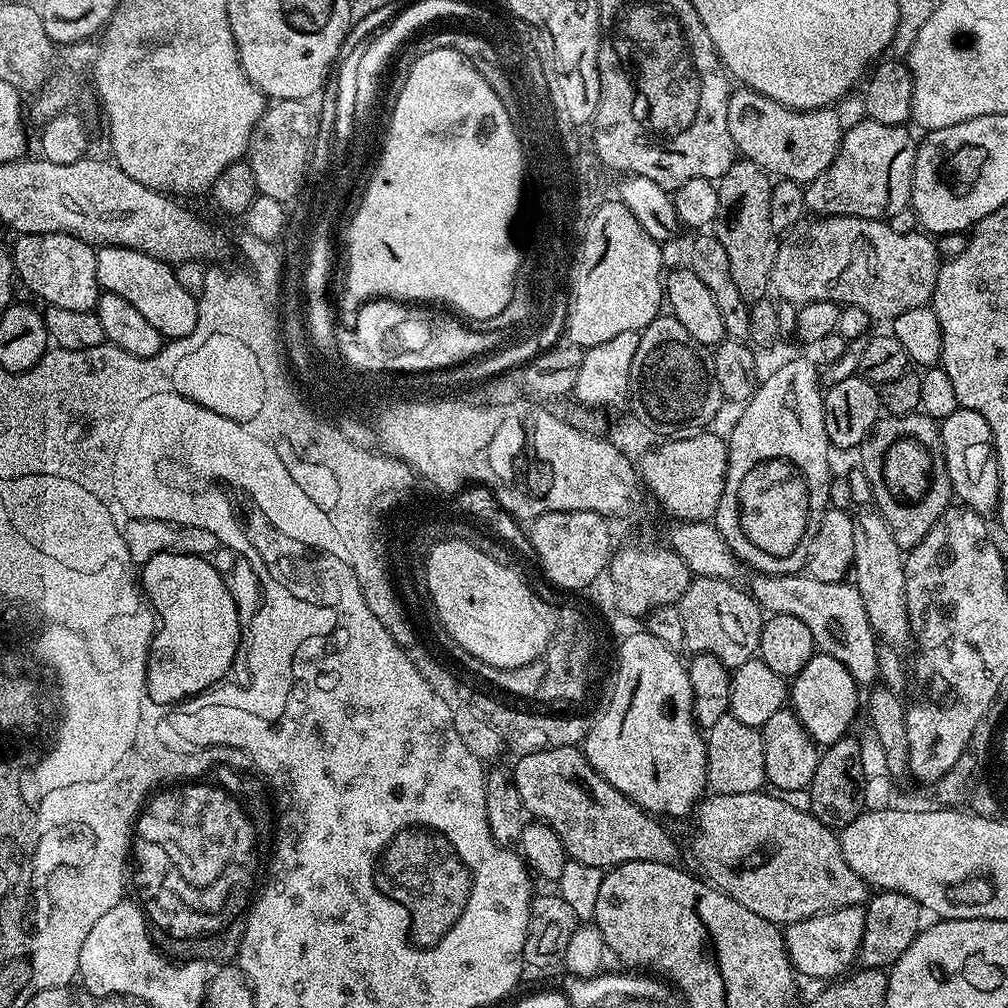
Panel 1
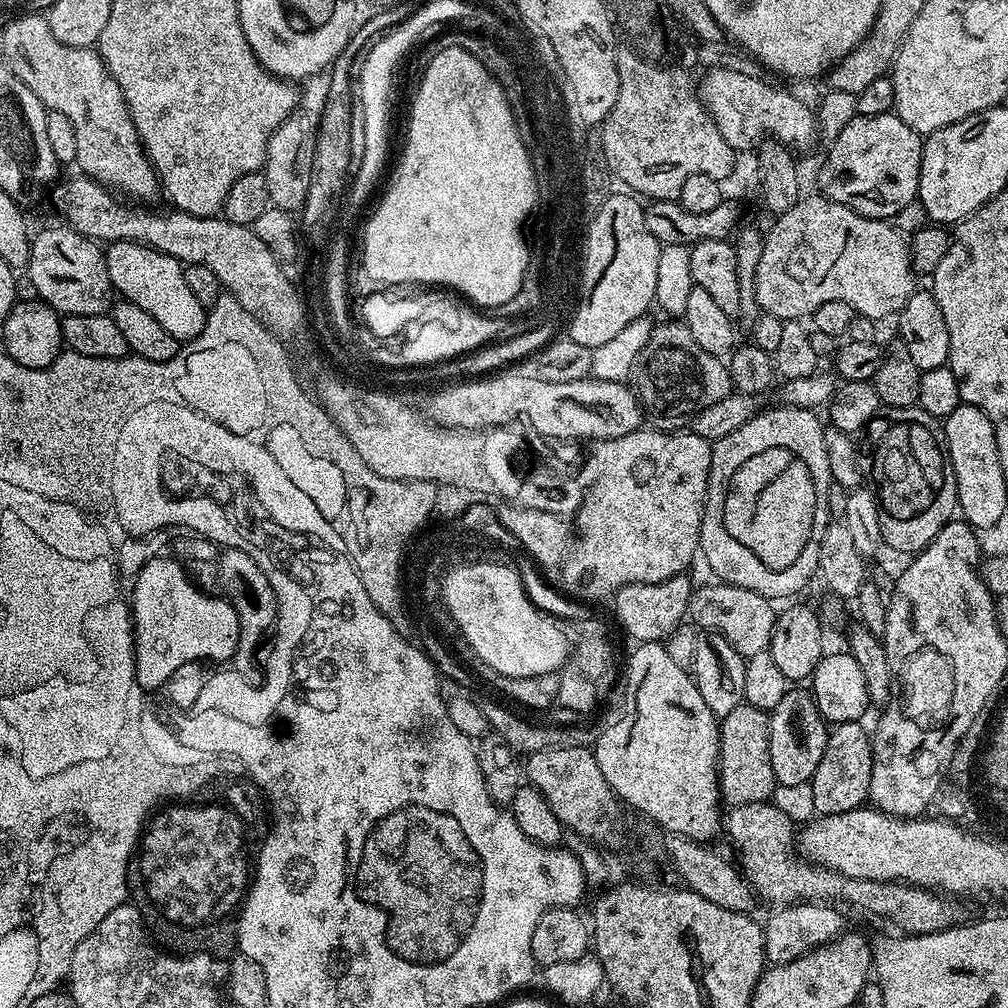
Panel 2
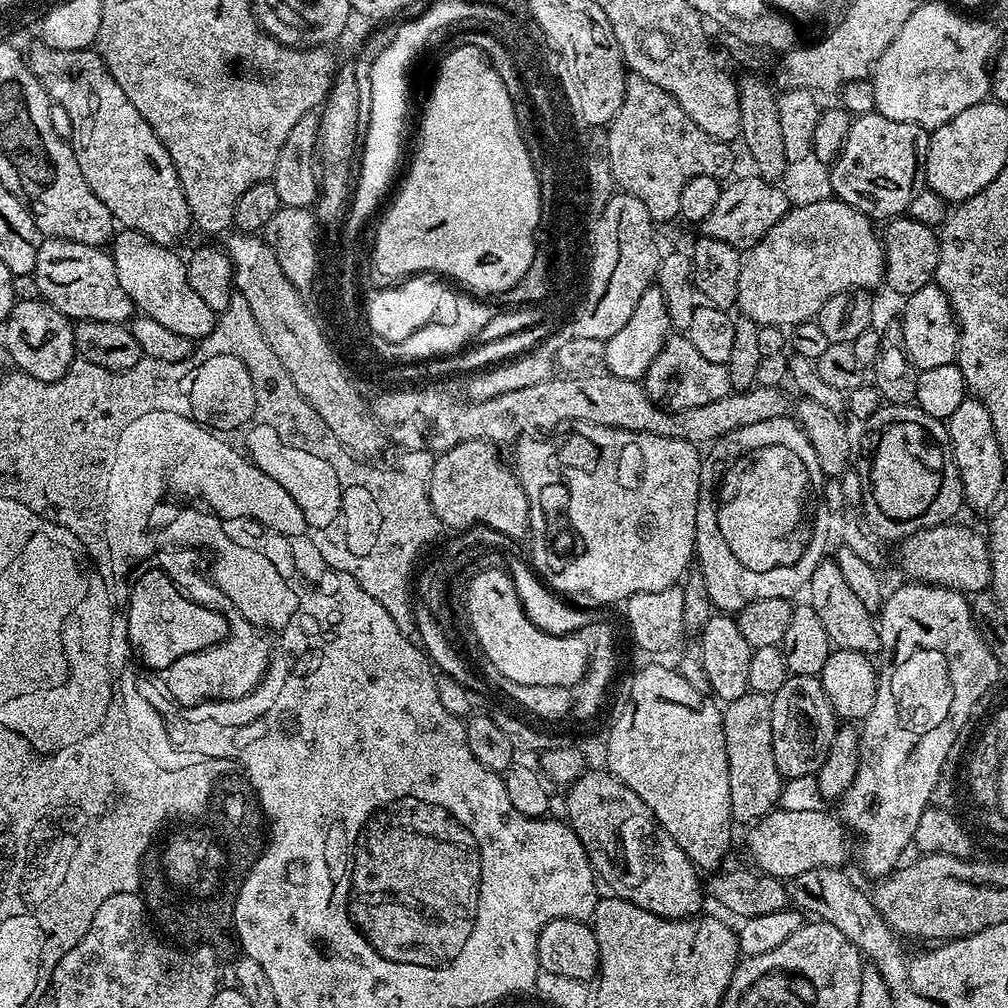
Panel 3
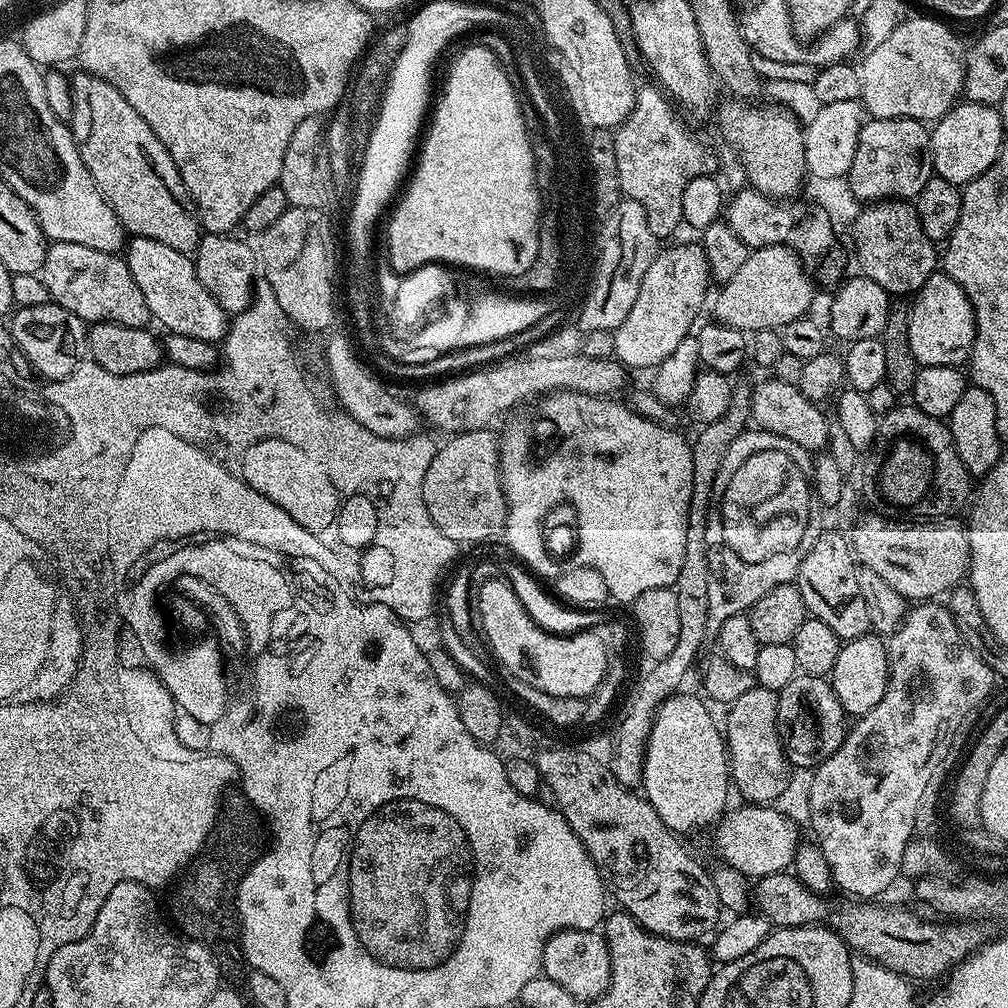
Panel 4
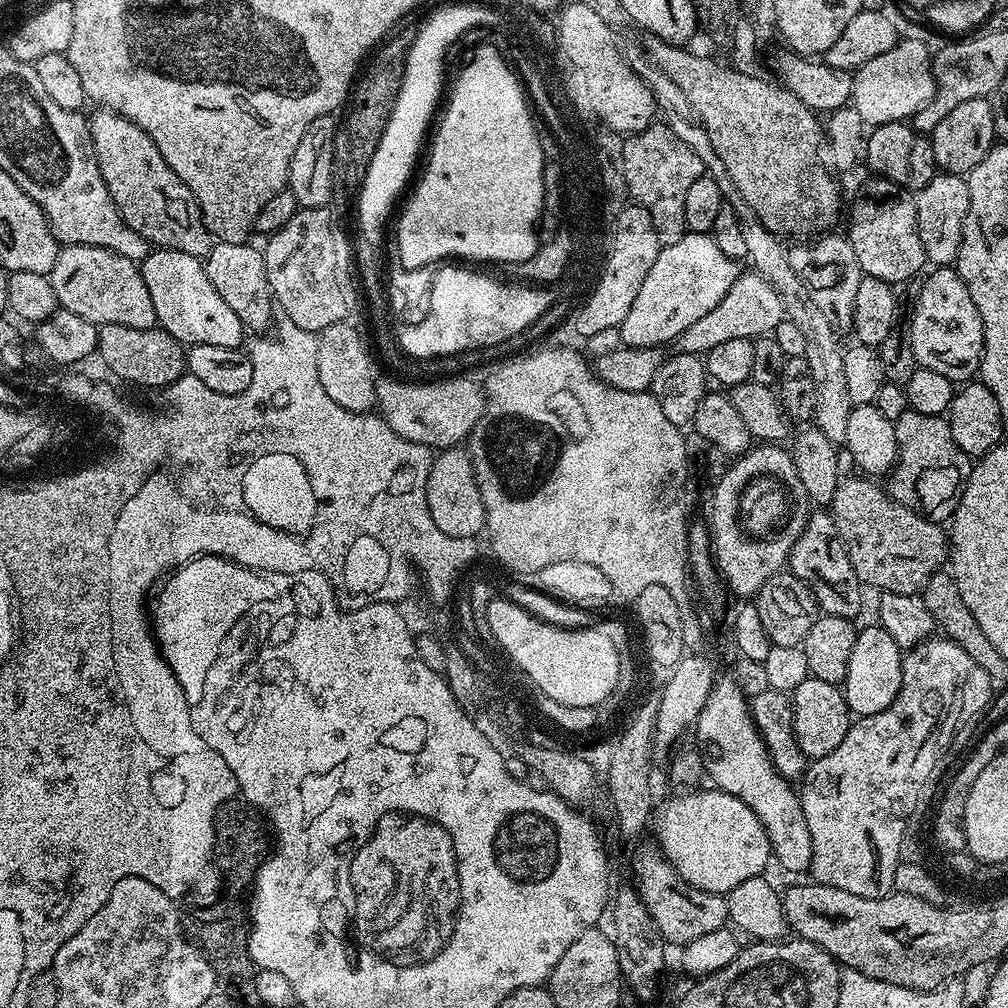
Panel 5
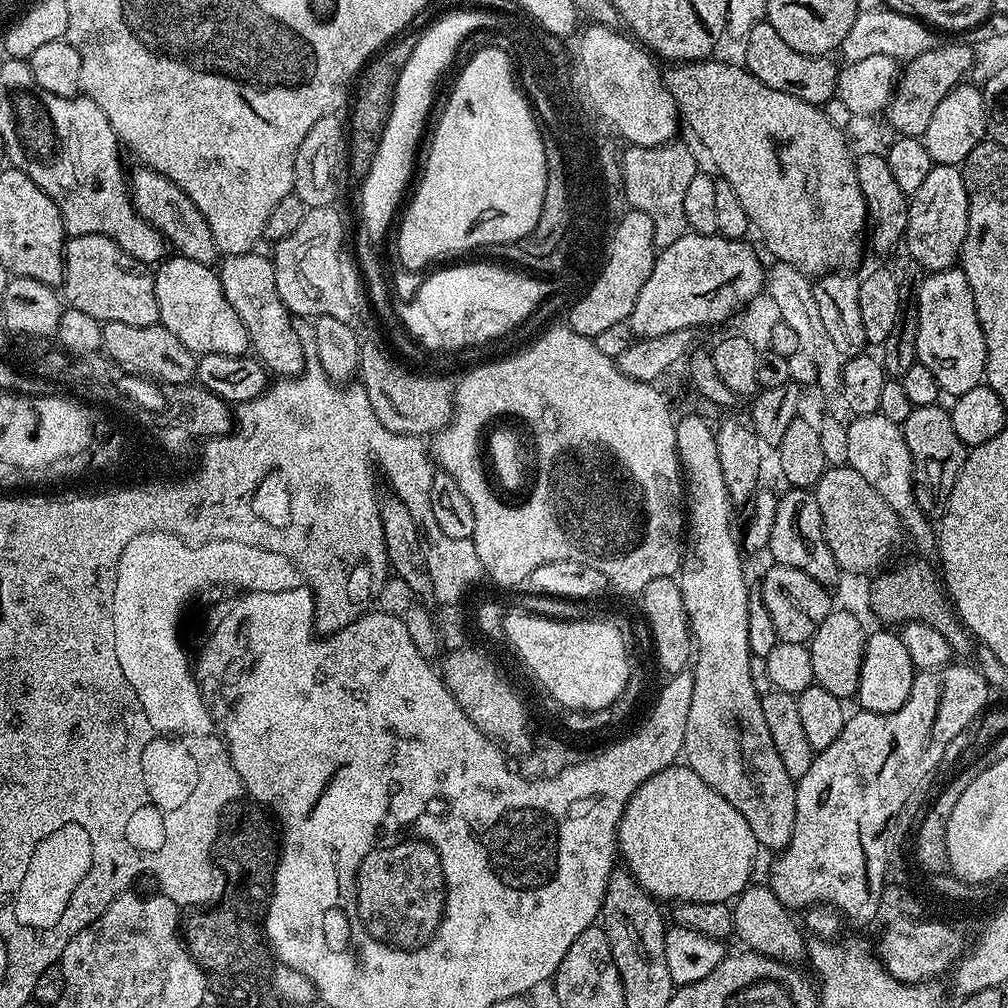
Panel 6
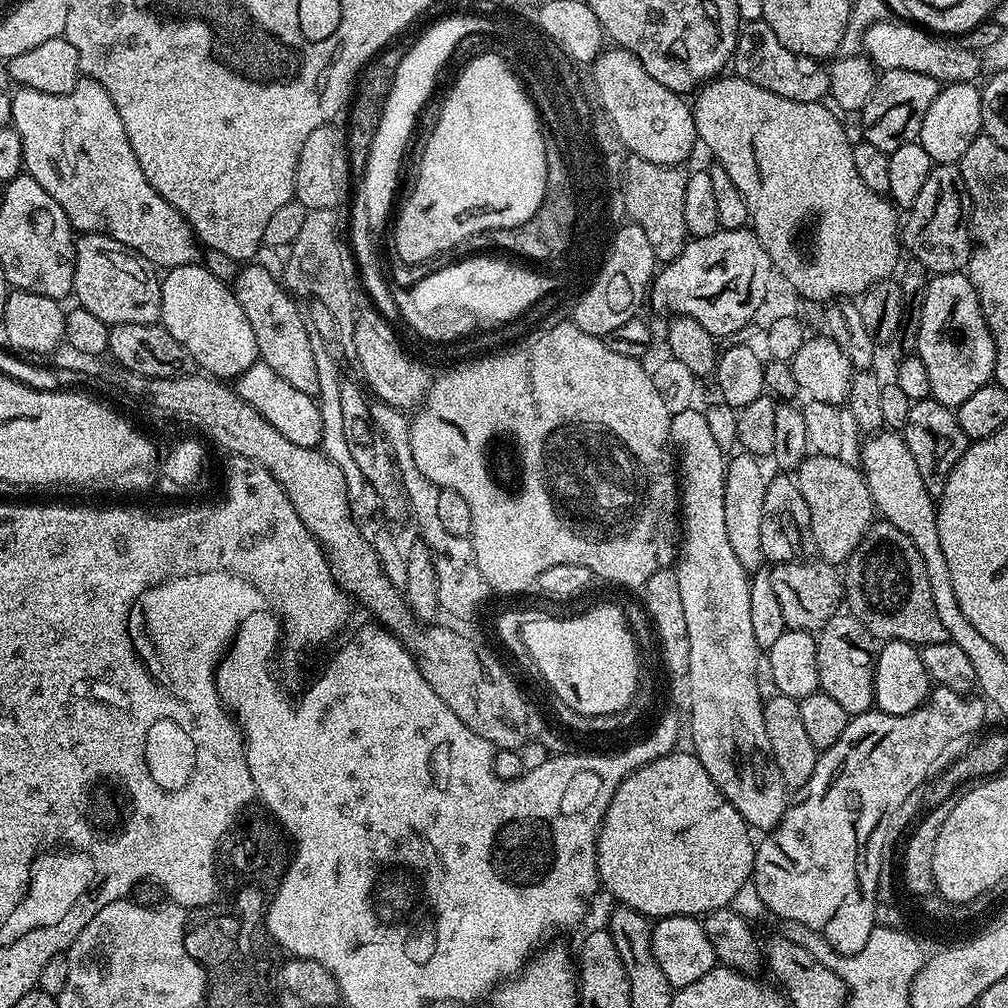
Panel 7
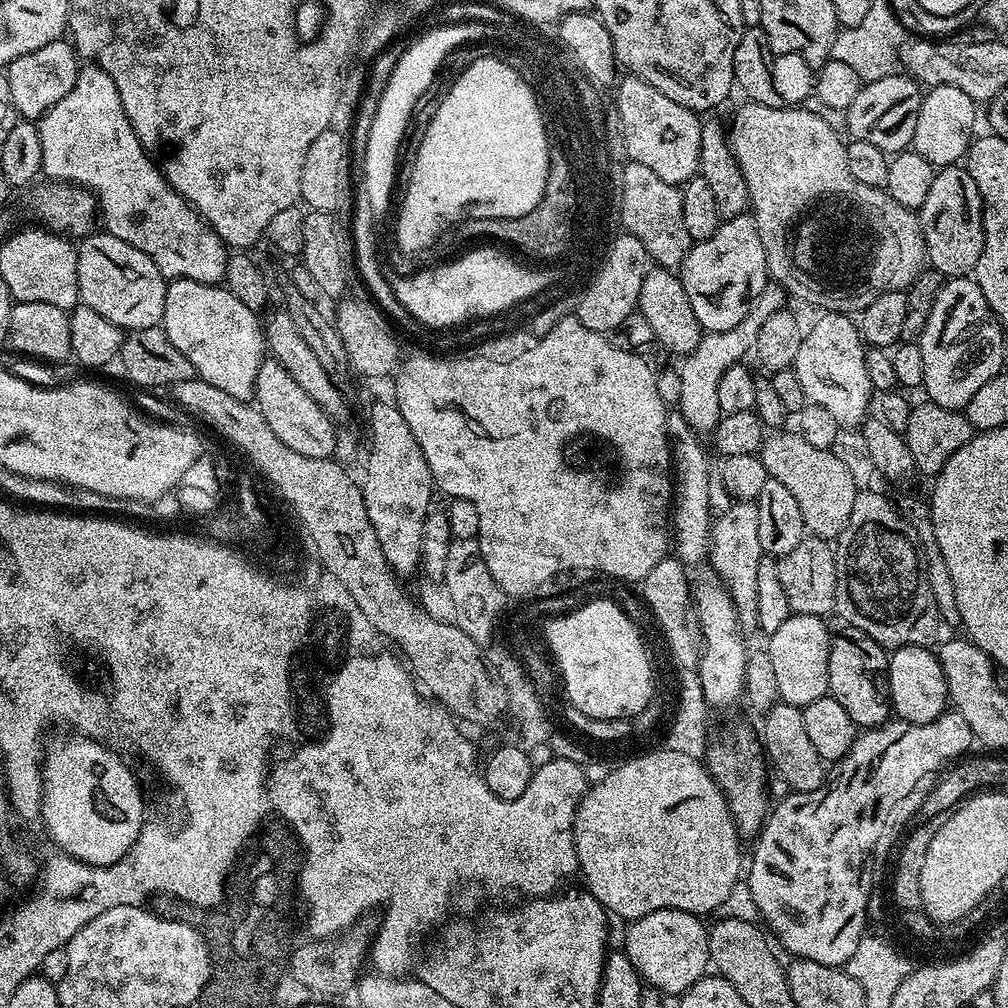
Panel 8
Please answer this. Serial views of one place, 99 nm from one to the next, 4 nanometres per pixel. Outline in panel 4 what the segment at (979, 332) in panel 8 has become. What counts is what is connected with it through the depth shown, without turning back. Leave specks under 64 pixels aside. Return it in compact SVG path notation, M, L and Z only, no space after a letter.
M933 272L915 293L908 314L908 337L917 365L955 368L969 363L976 337L974 310L970 298L966 298L966 290L962 290L947 272Z

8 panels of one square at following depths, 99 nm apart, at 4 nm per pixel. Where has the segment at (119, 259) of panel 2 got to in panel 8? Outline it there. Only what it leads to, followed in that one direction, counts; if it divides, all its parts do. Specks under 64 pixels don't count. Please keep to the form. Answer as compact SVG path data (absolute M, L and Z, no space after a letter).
M194 280L171 281L162 327L170 342L190 358L199 379L226 390L230 398L253 399L258 370L266 358L264 325L258 313L234 298L227 287Z

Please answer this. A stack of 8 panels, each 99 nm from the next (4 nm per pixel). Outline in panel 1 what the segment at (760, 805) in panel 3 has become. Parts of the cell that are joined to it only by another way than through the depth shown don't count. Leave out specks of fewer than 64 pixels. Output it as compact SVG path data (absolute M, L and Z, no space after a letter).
M731 714L718 718L714 726L706 729L704 736L706 746L706 778L708 788L715 794L750 794L759 792L766 784L766 750L764 749L763 731L754 726L746 726L746 722L738 722Z

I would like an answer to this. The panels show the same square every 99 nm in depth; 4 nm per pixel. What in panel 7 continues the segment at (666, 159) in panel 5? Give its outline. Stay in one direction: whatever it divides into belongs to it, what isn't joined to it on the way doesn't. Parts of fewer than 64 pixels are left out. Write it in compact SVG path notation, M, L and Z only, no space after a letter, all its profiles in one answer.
M637 156L627 157L623 171L626 216L631 223L646 230L646 238L654 249L657 261L667 262L678 258L689 239L686 218L682 215L687 181L688 172L683 167L671 168L658 162L646 162Z

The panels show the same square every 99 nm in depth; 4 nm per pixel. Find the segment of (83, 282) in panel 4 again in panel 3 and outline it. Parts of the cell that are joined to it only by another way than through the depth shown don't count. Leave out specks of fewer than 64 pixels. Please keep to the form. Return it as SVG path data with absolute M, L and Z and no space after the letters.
M41 239L34 275L38 282L40 296L49 304L53 304L59 312L66 314L73 322L101 320L128 324L134 315L134 305L130 294L122 290L122 282L118 282L118 270L114 266L111 255L103 247L95 248L74 240Z

